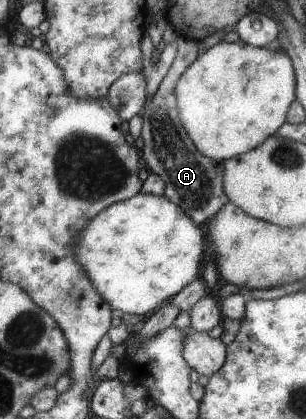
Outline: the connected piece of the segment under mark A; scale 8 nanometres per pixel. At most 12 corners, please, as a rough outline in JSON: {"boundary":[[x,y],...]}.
{"boundary":[[176,55],[138,112],[143,162],[195,223],[224,206],[223,161],[181,126],[174,85],[198,56]]}

